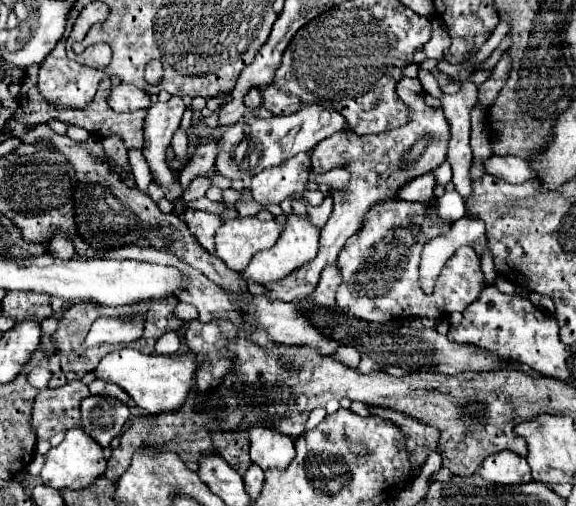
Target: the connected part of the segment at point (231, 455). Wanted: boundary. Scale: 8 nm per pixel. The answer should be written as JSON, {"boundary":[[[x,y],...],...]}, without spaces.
{"boundary":[[[214,433],[212,443],[216,453],[220,453],[240,475],[246,473],[252,459],[249,455],[249,436],[246,433]]]}

